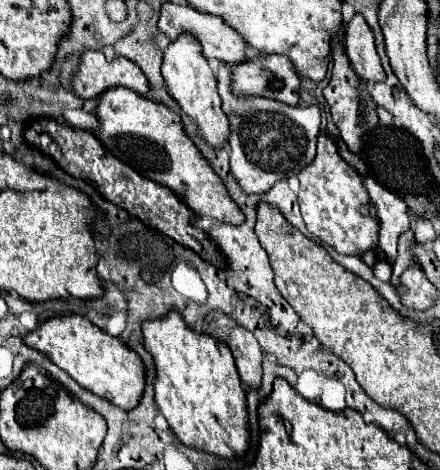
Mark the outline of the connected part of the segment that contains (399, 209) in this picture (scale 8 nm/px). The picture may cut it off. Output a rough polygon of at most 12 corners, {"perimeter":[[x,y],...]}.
{"perimeter":[[363,176],[365,190],[381,220],[379,246],[389,264],[397,238],[409,228],[401,198]]}

